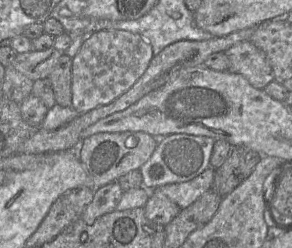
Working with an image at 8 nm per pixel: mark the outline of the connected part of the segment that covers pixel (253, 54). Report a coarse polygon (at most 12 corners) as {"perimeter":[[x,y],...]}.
{"perimeter":[[250,40],[225,54],[229,70],[256,89],[274,81],[266,54]]}

